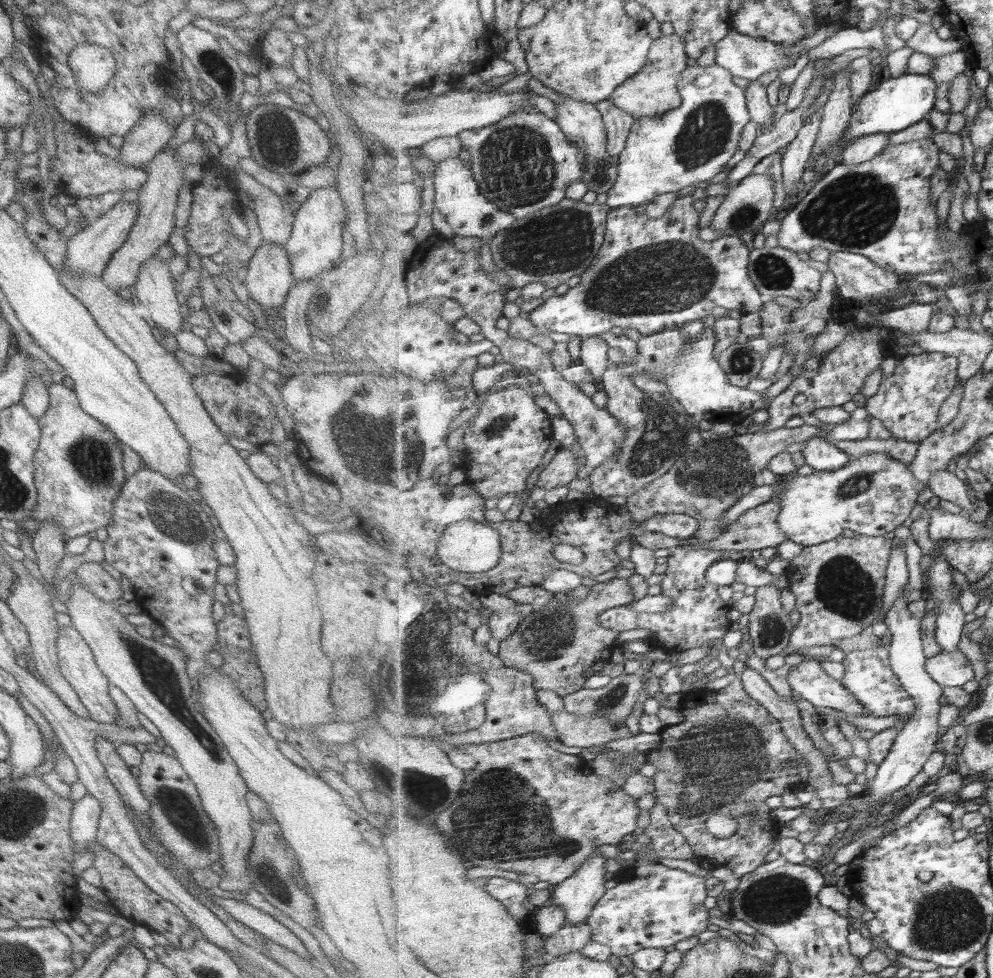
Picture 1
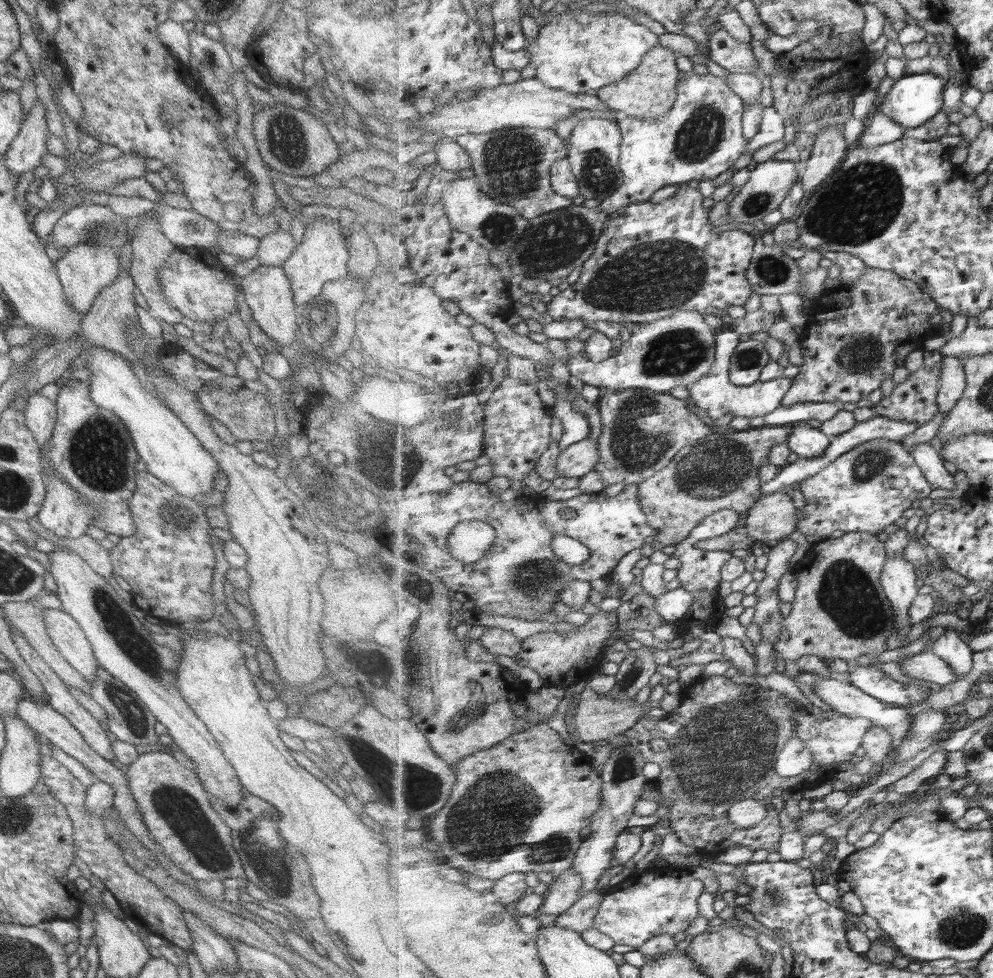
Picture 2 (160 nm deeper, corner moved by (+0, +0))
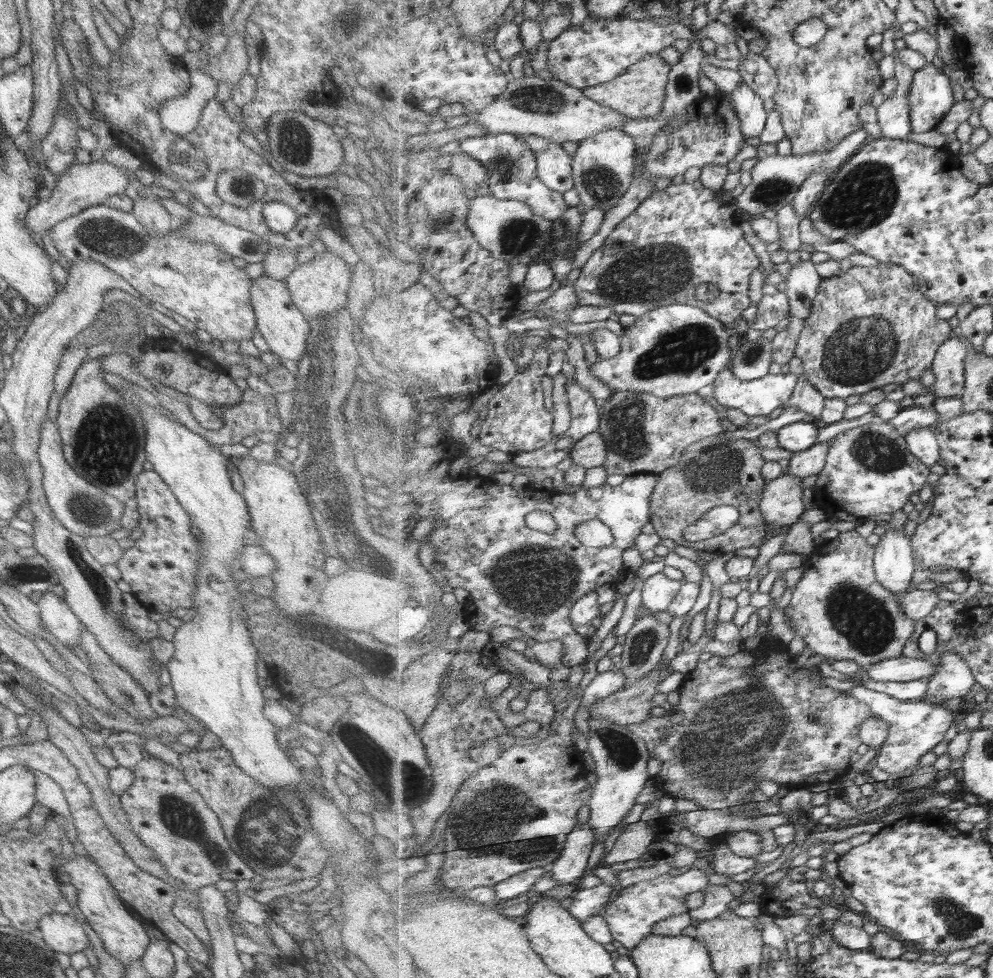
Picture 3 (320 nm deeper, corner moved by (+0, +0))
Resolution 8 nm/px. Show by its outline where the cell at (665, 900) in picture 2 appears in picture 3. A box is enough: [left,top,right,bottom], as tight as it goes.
[601,867,709,951]

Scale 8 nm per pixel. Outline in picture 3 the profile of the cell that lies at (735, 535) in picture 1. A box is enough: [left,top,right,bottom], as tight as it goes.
[760,476,810,526]

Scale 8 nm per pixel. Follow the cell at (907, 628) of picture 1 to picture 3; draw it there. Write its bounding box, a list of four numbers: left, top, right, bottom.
[874,528,915,596]

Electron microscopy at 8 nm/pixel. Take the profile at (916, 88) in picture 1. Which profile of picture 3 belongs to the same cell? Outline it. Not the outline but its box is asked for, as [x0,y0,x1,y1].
[908,63,956,132]

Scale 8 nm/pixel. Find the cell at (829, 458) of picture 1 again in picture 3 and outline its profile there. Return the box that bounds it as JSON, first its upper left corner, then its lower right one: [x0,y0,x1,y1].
[777,418,819,453]

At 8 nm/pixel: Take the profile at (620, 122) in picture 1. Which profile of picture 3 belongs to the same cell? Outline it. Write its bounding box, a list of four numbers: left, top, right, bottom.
[467,71,628,145]

